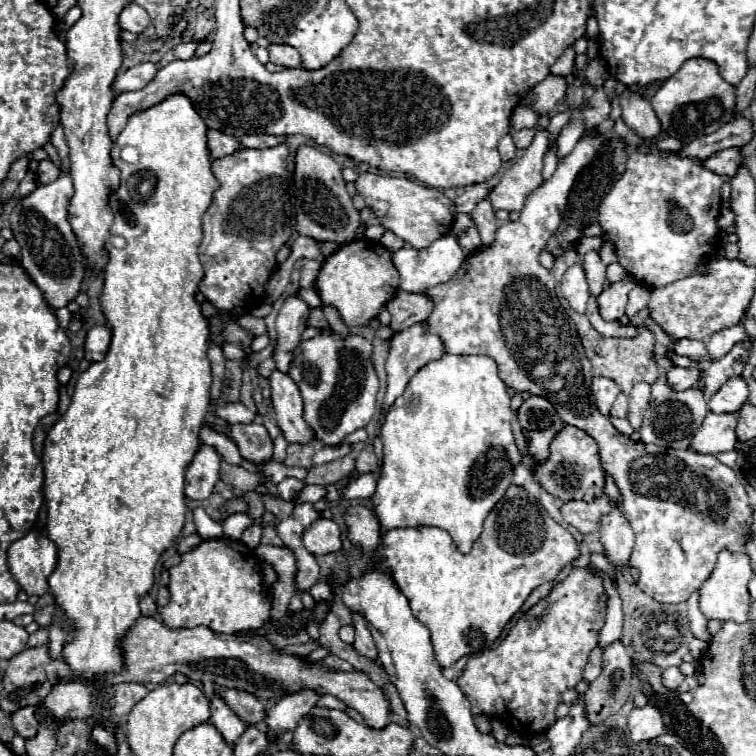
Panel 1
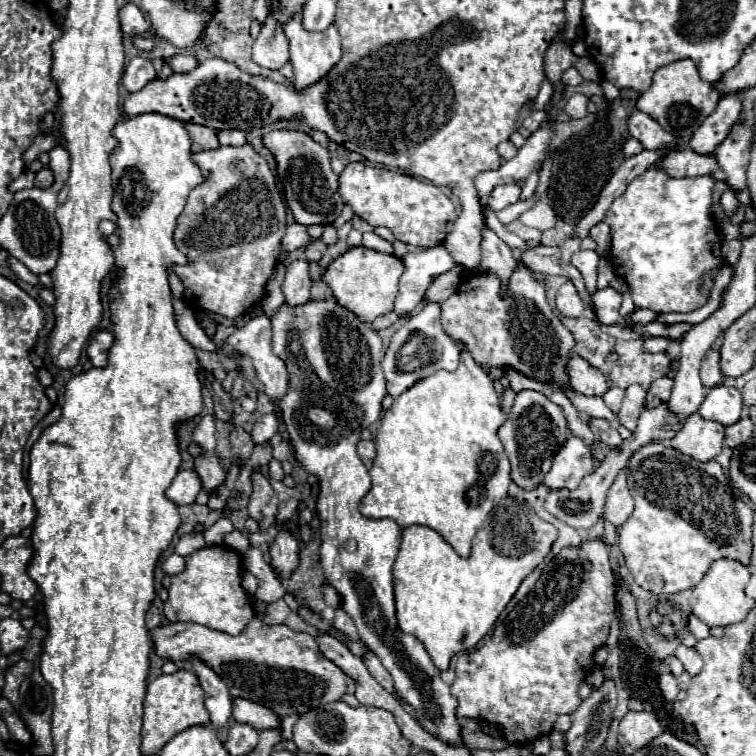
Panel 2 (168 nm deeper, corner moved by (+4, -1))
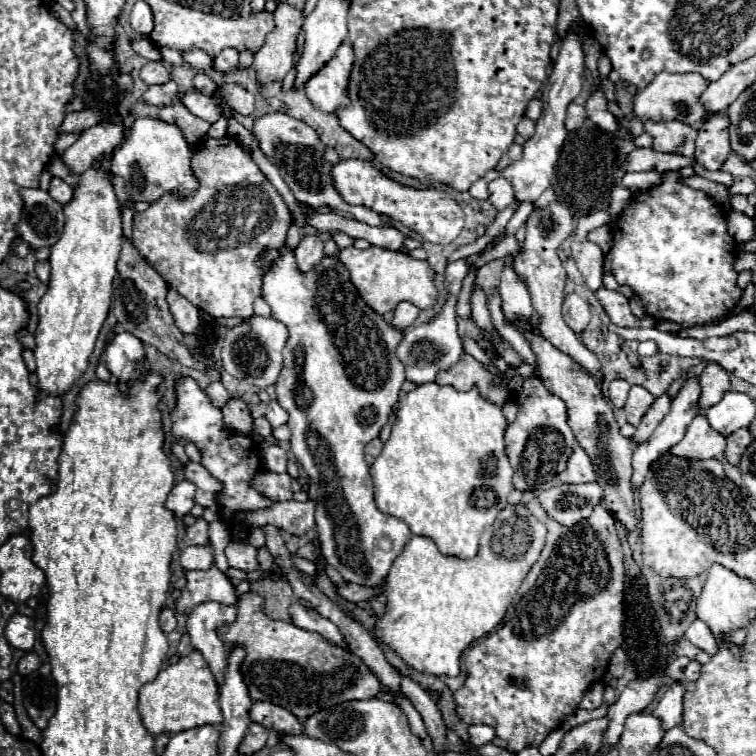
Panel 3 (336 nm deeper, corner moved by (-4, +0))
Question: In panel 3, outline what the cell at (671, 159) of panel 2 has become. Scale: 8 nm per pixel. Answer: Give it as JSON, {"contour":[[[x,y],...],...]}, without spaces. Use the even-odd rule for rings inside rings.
{"contour":[[[635,149],[629,157],[627,171],[679,171],[691,167],[693,159],[675,153],[657,153],[653,149]]]}

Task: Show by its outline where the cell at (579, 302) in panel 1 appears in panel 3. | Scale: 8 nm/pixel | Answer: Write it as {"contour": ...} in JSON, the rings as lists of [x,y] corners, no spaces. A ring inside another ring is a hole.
{"contour":[[[569,293],[563,301],[563,317],[565,317],[565,323],[579,335],[591,319],[589,303],[577,293]]]}

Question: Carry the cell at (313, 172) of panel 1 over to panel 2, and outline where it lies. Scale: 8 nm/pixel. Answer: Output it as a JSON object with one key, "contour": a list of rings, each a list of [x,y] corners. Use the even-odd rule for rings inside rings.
{"contour":[[[271,130],[263,136],[263,146],[269,148],[277,160],[277,174],[283,184],[285,200],[299,224],[331,224],[343,210],[339,196],[337,174],[331,170],[329,152],[301,130]]]}

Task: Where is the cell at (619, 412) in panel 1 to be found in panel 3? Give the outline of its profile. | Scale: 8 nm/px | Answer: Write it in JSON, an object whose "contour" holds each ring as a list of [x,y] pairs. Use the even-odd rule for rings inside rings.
{"contour":[[[615,379],[615,381],[611,381],[611,383],[609,383],[609,399],[611,399],[611,403],[613,403],[615,407],[621,409],[621,407],[625,405],[625,401],[627,401],[629,389],[631,389],[631,385],[625,383],[623,379]]]}

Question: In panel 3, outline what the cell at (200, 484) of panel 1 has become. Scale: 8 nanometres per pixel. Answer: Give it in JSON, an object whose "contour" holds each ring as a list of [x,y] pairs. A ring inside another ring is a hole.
{"contour":[[[191,481],[175,483],[173,491],[167,495],[167,501],[165,501],[167,509],[171,509],[177,517],[187,515],[195,505],[195,501],[193,501],[195,499],[195,491],[197,491],[197,487]]]}

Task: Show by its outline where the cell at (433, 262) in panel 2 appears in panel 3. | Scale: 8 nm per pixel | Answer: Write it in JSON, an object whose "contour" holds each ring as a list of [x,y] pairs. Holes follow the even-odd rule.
{"contour":[[[403,301],[403,303],[399,303],[397,309],[395,309],[393,327],[395,327],[395,329],[407,329],[407,327],[413,325],[413,321],[417,319],[417,315],[419,315],[419,309],[417,309],[413,303]]]}

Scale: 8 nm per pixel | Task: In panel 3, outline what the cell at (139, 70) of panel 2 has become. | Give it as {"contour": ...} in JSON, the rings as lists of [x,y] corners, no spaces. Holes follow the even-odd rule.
{"contour":[[[149,61],[147,65],[143,65],[139,71],[139,77],[147,85],[159,85],[159,83],[167,83],[171,79],[169,69],[161,61]]]}

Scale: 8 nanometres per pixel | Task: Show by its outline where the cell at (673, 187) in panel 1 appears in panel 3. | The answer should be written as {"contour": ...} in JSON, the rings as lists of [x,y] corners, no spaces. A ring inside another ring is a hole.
{"contour":[[[665,173],[659,185],[635,193],[623,213],[611,221],[611,233],[613,247],[607,253],[605,269],[613,271],[617,283],[629,285],[635,295],[641,297],[647,315],[657,321],[667,319],[683,327],[721,321],[725,319],[725,311],[733,309],[743,295],[743,291],[735,287],[737,273],[733,271],[737,243],[727,231],[723,211],[707,193],[685,185],[681,173]]]}

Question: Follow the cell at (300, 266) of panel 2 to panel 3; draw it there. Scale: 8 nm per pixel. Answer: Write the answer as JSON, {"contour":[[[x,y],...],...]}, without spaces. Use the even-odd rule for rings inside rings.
{"contour":[[[305,237],[301,239],[299,247],[295,249],[295,259],[297,259],[297,267],[301,273],[311,271],[315,265],[321,263],[323,259],[323,241],[319,237]]]}

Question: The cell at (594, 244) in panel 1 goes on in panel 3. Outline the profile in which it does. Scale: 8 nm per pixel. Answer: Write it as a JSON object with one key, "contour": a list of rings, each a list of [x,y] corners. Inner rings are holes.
{"contour":[[[603,225],[603,227],[595,229],[595,231],[591,231],[587,235],[587,239],[597,243],[603,249],[603,253],[607,253],[611,249],[611,229],[609,229],[609,225]]]}

